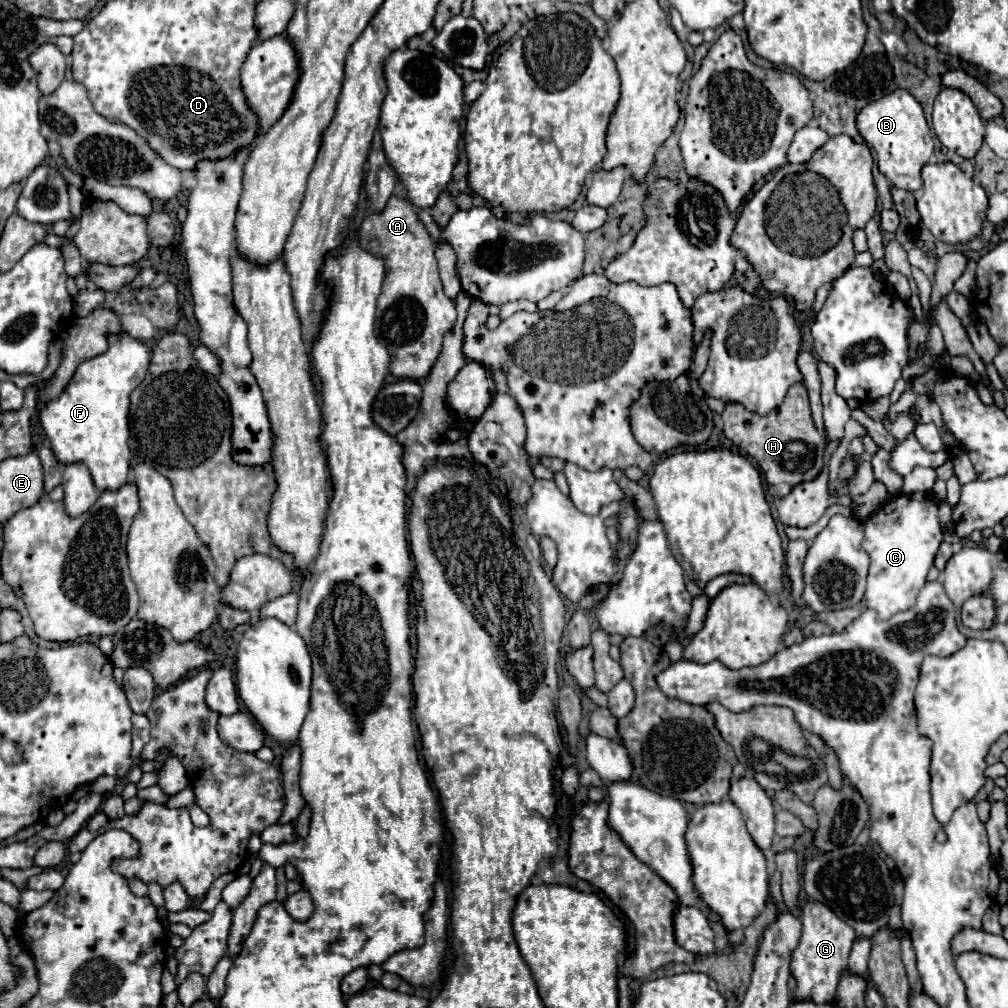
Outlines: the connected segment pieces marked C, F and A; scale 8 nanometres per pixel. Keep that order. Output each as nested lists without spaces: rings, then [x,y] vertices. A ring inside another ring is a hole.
[[[924,492],[900,494],[888,500],[874,516],[870,516],[866,526],[866,536],[862,548],[870,556],[870,572],[866,594],[862,606],[876,610],[878,620],[888,620],[894,614],[912,608],[918,590],[926,582],[926,574],[934,564],[934,556],[942,542],[942,530],[938,526],[938,504]]]
[[[128,332],[120,334],[108,334],[108,350],[100,356],[94,356],[86,362],[82,362],[70,380],[68,388],[60,394],[60,398],[50,400],[46,406],[42,406],[40,422],[42,428],[50,440],[50,446],[58,458],[60,464],[72,464],[72,462],[84,462],[92,474],[92,480],[96,488],[100,490],[118,490],[128,482],[130,472],[130,428],[128,428],[128,414],[130,414],[130,394],[132,390],[144,380],[152,350],[146,342],[132,338]]]
[[[392,196],[380,214],[368,214],[366,216],[366,220],[362,222],[362,228],[360,228],[358,244],[366,252],[380,256],[386,264],[386,276],[382,282],[382,294],[378,298],[378,310],[376,310],[376,336],[378,336],[380,344],[390,354],[388,372],[396,378],[424,380],[428,376],[428,372],[432,370],[436,356],[440,354],[444,334],[448,330],[452,330],[452,324],[456,322],[456,306],[444,294],[442,280],[440,280],[440,274],[436,268],[434,240],[426,232],[424,224],[418,220],[416,208],[406,198]]]

